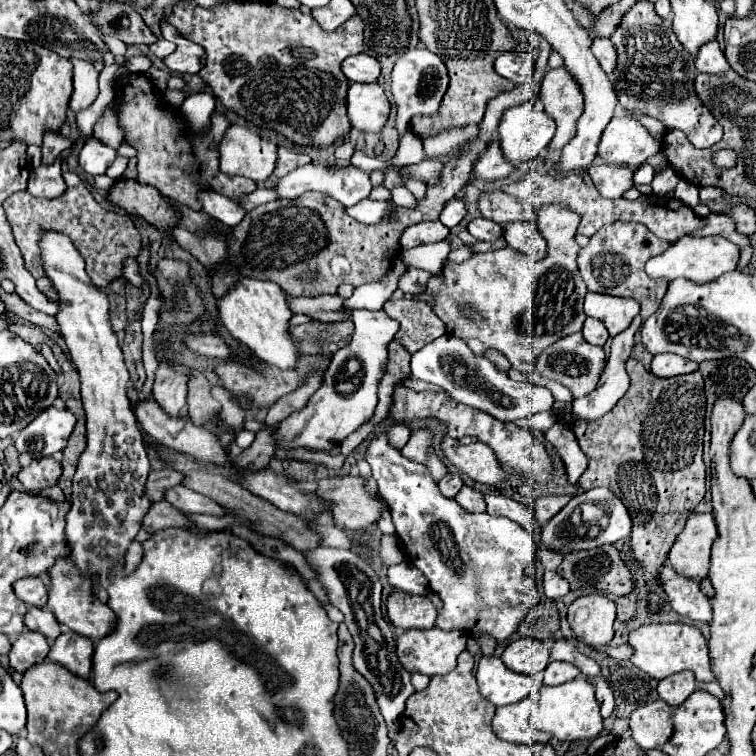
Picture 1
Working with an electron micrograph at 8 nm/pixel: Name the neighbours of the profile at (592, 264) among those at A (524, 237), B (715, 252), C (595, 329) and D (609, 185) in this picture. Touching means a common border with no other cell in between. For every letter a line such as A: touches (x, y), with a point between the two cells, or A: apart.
A: apart
B: touches (654, 256)
C: apart
D: apart

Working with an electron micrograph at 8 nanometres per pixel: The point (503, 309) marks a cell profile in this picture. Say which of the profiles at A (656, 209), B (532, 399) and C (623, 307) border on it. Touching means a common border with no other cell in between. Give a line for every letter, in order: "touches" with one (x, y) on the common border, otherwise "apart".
A: touches (565, 206)
B: touches (465, 342)
C: touches (583, 305)

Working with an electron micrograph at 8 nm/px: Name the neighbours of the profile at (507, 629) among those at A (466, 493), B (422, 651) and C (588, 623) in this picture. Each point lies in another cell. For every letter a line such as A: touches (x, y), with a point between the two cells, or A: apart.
A: touches (467, 509)
B: touches (453, 629)
C: apart

